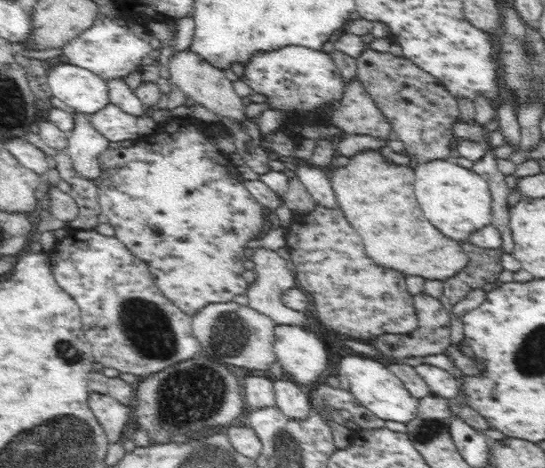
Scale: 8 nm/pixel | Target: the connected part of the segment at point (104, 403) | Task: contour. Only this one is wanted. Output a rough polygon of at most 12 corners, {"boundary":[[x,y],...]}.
{"boundary":[[90,393],[110,444],[120,441],[129,406],[110,394]]}

